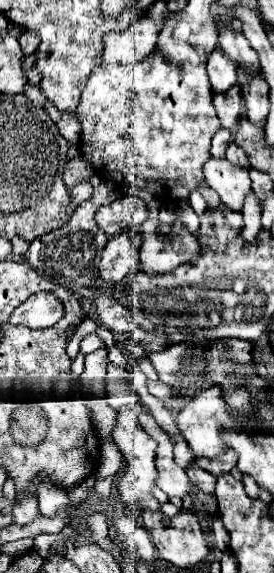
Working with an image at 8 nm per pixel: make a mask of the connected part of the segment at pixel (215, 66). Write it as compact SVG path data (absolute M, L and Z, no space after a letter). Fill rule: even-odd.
M214 50L208 60L208 76L216 94L226 94L236 86L236 62L230 60L224 52Z

